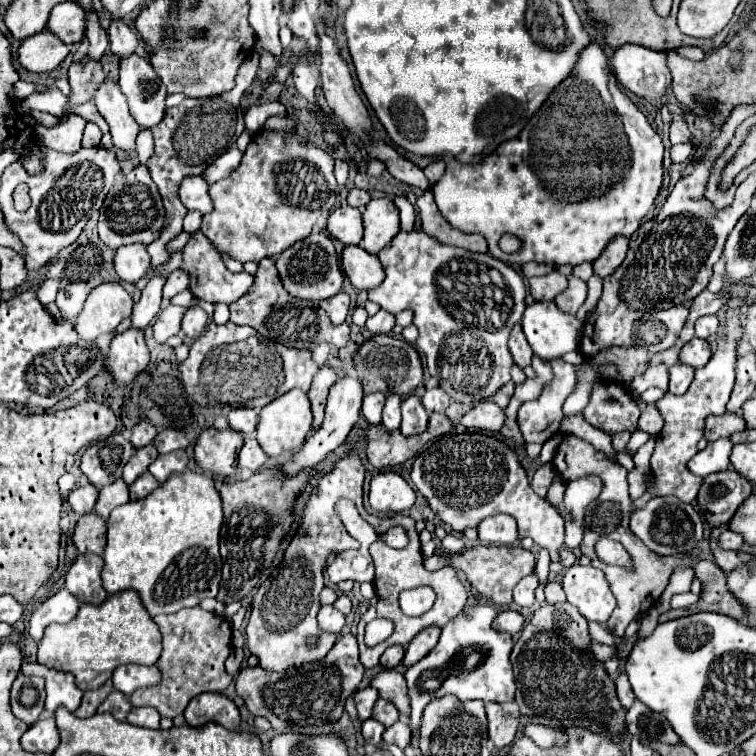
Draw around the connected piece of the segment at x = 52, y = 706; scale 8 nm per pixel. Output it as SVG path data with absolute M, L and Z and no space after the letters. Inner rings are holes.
M26 664L22 668L24 674L36 674L46 680L46 710L56 712L60 706L74 712L80 706L82 690L76 688L74 676L68 672L56 672L50 668L44 668L40 664Z

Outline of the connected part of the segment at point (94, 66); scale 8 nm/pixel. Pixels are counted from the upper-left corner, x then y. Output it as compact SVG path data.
M90 56L74 60L74 64L68 70L68 78L72 86L70 104L84 104L92 100L92 88L96 88L96 80L104 80L102 62Z

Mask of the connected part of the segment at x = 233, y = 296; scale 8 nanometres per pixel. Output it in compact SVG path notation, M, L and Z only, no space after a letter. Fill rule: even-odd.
M196 232L196 234L190 238L190 242L184 246L182 270L186 270L188 276L190 276L190 290L194 292L194 298L206 300L206 302L212 302L212 304L216 304L216 302L224 302L224 304L236 302L240 296L244 296L244 294L250 290L250 286L252 286L252 282L254 282L254 276L250 276L250 274L244 272L244 270L238 272L238 274L230 272L230 270L224 266L222 258L220 258L220 254L216 252L216 248L212 246L212 242L210 242L202 232Z

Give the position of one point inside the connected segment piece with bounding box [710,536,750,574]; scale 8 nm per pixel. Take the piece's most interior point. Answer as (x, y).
(727, 559)

